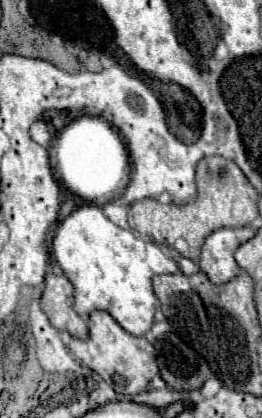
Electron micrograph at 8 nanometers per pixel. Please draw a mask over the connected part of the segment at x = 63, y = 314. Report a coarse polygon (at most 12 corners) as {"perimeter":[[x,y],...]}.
{"perimeter":[[48,273],[40,307],[56,329],[86,339],[72,283]]}

